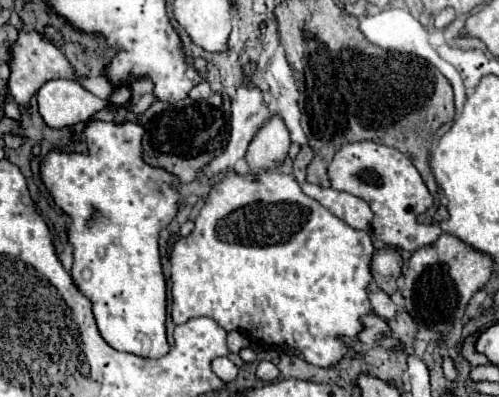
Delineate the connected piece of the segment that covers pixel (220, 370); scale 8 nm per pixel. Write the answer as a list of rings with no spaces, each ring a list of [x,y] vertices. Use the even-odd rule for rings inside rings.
[[[212,361],[212,371],[222,379],[222,381],[232,381],[238,373],[238,367],[232,365],[232,361]]]

